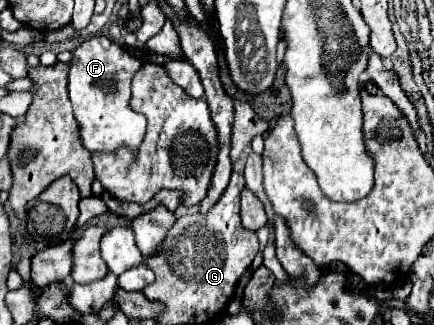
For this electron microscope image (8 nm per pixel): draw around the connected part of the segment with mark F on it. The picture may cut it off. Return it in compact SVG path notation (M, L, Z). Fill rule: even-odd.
M91 37L73 51L73 61L69 69L69 99L73 103L75 119L81 129L81 143L89 151L115 153L121 147L127 147L131 153L137 153L147 119L141 113L135 113L129 105L131 101L131 79L141 67L141 61L121 49L107 37Z

